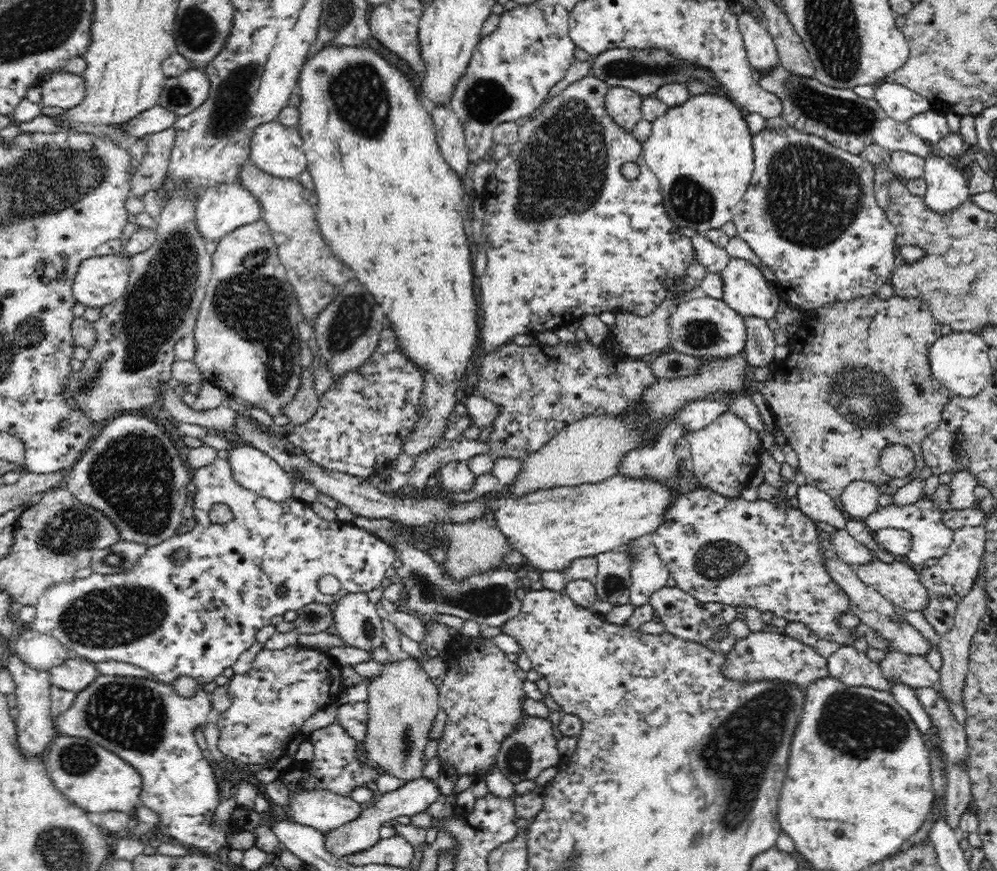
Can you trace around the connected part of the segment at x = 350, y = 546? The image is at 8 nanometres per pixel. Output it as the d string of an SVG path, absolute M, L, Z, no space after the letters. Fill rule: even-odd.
M225 459L215 460L212 464L194 470L193 482L197 486L197 494L193 500L194 525L182 535L174 535L168 540L161 542L158 546L148 547L147 551L140 557L136 564L124 572L118 574L98 574L92 573L90 576L82 579L72 579L70 582L61 582L60 584L49 586L38 598L36 604L36 616L28 627L32 630L53 636L58 639L62 646L66 647L71 655L78 658L88 659L92 663L106 660L120 660L128 662L147 670L149 676L155 680L173 683L174 680L181 676L190 676L198 683L205 685L220 676L226 668L230 668L238 660L238 656L248 650L254 642L256 633L263 627L270 624L270 618L274 616L283 616L288 610L297 611L310 604L310 602L319 602L320 604L332 604L339 601L343 596L350 593L368 593L376 587L380 587L384 573L388 568L395 566L397 558L394 549L382 539L379 539L367 530L355 527L351 523L342 523L338 520L324 520L316 515L310 504L297 500L296 498L284 502L274 502L264 498L243 486L240 486L233 475L229 461ZM214 504L226 504L234 513L232 520L224 524L212 523L208 514ZM324 575L332 575L340 581L340 590L336 594L324 594L318 589L318 580ZM278 586L286 586L288 594L281 598L276 593Z

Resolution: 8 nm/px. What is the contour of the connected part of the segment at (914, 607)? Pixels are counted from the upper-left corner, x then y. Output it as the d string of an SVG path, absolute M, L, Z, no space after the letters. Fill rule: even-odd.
M874 558L872 562L864 562L854 568L864 584L877 590L899 609L920 612L922 608L926 608L928 593L909 562L894 560L886 563Z

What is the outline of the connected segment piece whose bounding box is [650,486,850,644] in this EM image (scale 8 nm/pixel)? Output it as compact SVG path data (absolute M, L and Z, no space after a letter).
M693 487L692 490L680 494L674 502L670 502L670 506L663 513L662 524L658 526L652 534L652 544L657 550L657 555L664 562L665 567L670 571L670 578L676 580L676 587L682 589L684 592L690 593L694 598L702 602L722 602L724 604L732 606L755 606L761 612L765 610L770 610L774 612L774 616L780 618L786 618L789 622L803 622L806 626L809 626L812 632L816 633L818 638L823 638L826 640L832 640L832 642L839 642L840 644L848 644L848 638L850 638L850 629L842 628L836 624L836 616L838 614L844 614L844 612L849 612L848 608L848 595L840 589L840 585L830 577L826 567L824 567L824 561L822 561L822 546L818 541L818 533L816 533L816 524L814 520L808 516L805 516L801 510L796 510L796 508L788 510L779 510L772 501L766 501L764 499L759 499L754 502L745 500L743 497L737 499L729 499L717 492L712 490Z

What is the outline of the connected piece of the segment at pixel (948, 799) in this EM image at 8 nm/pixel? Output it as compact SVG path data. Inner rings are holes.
M966 760L951 764L949 769L947 793L945 796L945 815L952 828L958 826L960 816L967 809L971 797L971 781Z

